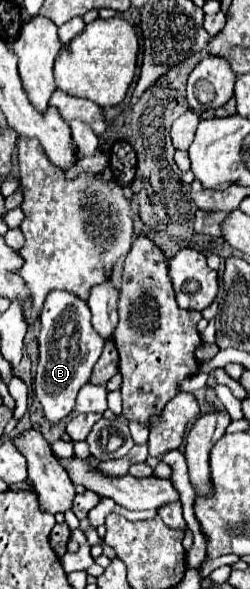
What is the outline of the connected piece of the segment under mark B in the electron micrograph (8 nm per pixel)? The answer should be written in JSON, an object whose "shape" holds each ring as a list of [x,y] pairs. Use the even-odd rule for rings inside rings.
{"shape":[[[51,292],[41,312],[39,364],[35,372],[35,396],[43,408],[43,416],[57,424],[71,414],[79,388],[89,382],[91,370],[103,352],[105,340],[91,326],[89,306],[67,292]]]}

